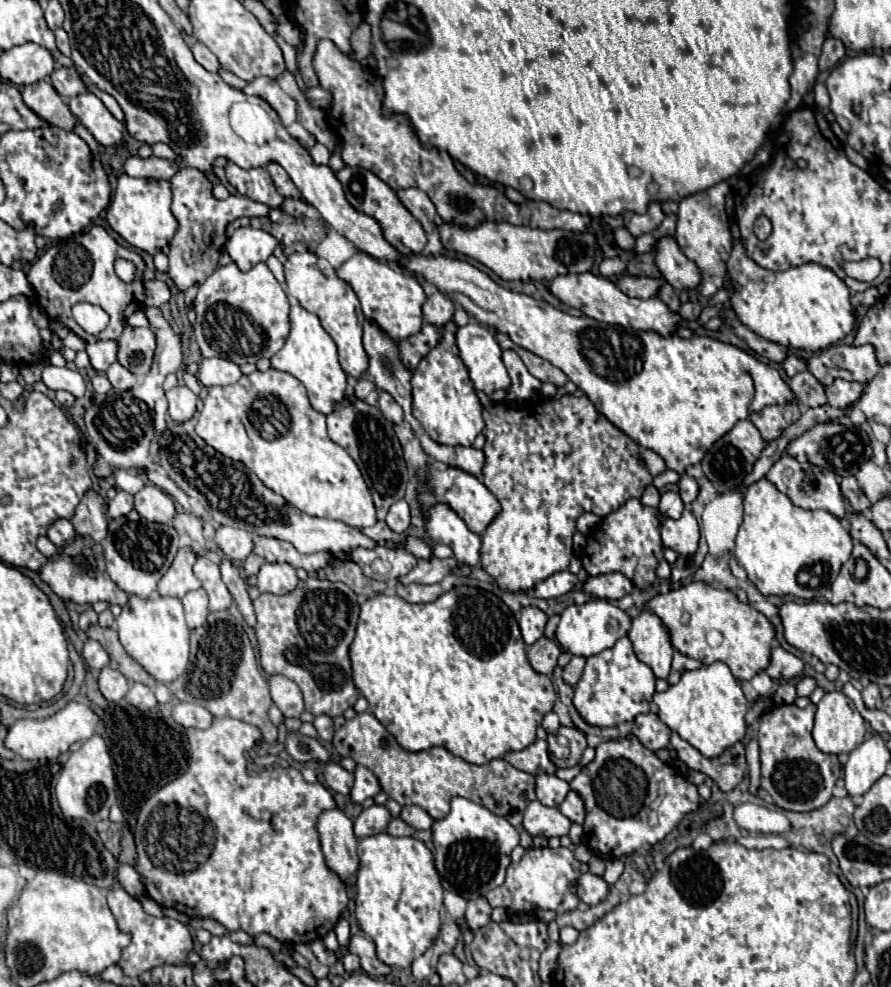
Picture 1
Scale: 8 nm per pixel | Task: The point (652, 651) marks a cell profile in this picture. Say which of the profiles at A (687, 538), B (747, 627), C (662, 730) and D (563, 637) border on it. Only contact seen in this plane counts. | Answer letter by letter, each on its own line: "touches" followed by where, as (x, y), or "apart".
A: apart
B: touches (664, 624)
C: apart
D: touches (630, 626)

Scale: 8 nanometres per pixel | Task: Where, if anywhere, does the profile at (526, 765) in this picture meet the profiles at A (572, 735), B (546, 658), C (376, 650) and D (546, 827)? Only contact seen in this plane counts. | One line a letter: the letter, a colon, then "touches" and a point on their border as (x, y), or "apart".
A: touches (549, 756)
B: apart
C: touches (519, 750)
D: apart

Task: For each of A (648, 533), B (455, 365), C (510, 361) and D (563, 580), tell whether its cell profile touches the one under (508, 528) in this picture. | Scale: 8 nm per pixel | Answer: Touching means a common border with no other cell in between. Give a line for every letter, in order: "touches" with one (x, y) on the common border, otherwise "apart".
A: touches (621, 504)
B: touches (483, 420)
C: touches (517, 402)
D: touches (548, 576)

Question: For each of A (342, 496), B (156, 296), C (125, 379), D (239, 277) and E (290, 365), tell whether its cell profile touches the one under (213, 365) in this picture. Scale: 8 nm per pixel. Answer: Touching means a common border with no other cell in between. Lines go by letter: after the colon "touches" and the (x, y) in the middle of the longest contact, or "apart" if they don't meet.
A: touches (227, 384)
B: apart
C: apart
D: touches (223, 358)
E: apart

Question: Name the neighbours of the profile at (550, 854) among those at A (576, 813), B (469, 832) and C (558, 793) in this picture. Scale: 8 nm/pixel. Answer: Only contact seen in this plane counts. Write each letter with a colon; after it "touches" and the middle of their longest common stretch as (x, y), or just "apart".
A: apart
B: touches (503, 880)
C: apart

